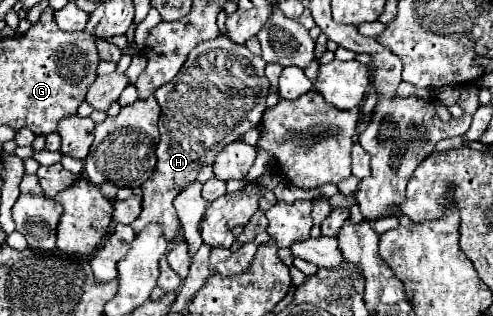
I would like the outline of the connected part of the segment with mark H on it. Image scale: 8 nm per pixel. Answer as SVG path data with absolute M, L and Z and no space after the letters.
M216 37L212 41L204 41L198 45L186 59L186 65L178 71L174 81L168 85L162 85L154 97L158 99L162 113L160 113L160 143L156 147L156 157L158 157L158 173L148 179L142 185L142 213L140 217L132 223L134 231L140 233L146 225L160 225L164 231L164 237L168 243L174 243L178 233L180 233L180 221L174 209L174 199L178 193L190 185L190 181L196 181L200 169L204 165L212 165L216 153L220 153L228 143L238 141L244 137L246 131L254 129L266 111L266 97L270 83L264 75L266 61L258 55L252 55L246 45L238 45L230 41L228 37Z

